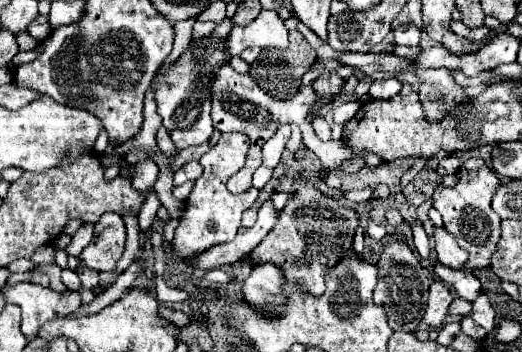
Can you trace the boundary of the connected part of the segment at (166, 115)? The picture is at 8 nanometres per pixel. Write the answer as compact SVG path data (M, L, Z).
M227 18L209 36L193 38L189 48L173 64L169 64L167 68L161 66L153 76L151 90L155 94L157 114L163 118L163 126L167 128L171 140L179 150L207 142L215 130L211 122L209 84L215 78L215 72L231 60L231 56L225 54L225 38L229 36L231 26L233 22Z

